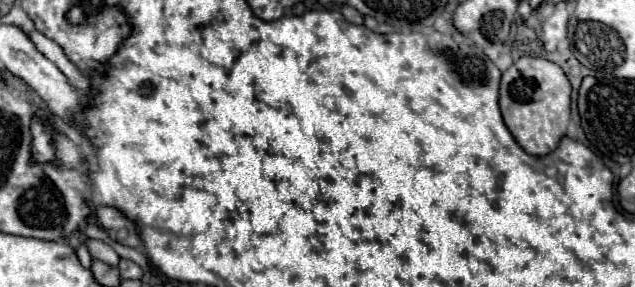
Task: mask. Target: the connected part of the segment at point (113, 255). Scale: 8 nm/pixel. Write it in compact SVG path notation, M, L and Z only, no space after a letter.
M87 240L85 246L89 248L89 252L91 252L97 260L103 260L103 262L107 262L107 264L111 264L111 266L117 266L119 260L121 260L119 254L117 254L109 244L105 244L105 242L99 242L99 240Z

